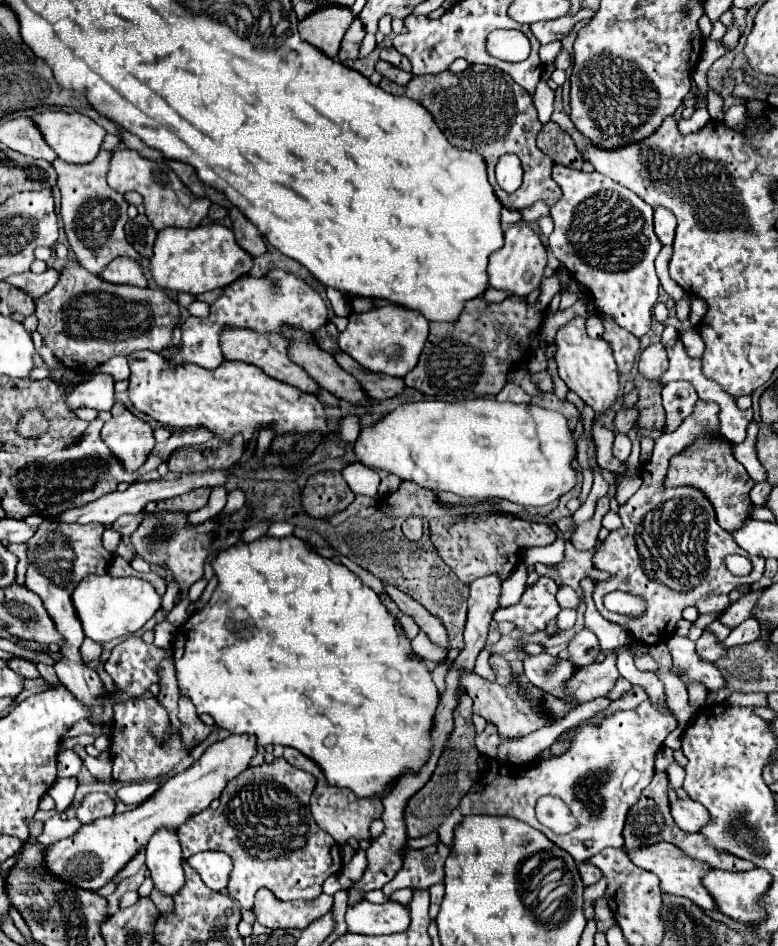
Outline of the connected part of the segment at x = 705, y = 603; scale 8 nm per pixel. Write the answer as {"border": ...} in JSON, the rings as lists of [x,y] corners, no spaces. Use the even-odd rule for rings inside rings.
{"border":[[[712,594],[712,596],[704,598],[704,600],[698,600],[698,602],[696,602],[696,610],[698,610],[700,614],[724,612],[724,610],[728,608],[728,604],[730,604],[730,600],[728,600],[726,594]]]}

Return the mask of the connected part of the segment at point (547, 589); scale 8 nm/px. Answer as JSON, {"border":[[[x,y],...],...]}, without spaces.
{"border":[[[542,576],[536,586],[524,590],[522,600],[516,606],[498,608],[494,612],[494,620],[510,620],[524,632],[544,630],[546,622],[550,622],[560,612],[560,606],[556,602],[556,590],[556,582]]]}

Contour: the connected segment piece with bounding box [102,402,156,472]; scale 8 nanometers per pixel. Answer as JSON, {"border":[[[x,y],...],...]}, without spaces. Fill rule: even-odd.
{"border":[[[122,402],[114,404],[112,418],[102,428],[102,440],[116,452],[128,472],[138,472],[156,444],[152,426],[136,418]]]}

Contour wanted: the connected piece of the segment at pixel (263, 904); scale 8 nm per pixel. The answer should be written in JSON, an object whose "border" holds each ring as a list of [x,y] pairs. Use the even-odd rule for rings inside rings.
{"border":[[[260,890],[256,894],[254,914],[262,926],[272,930],[276,928],[308,928],[314,920],[322,918],[332,910],[334,896],[320,894],[314,900],[294,900],[294,902],[280,902],[272,892]]]}

